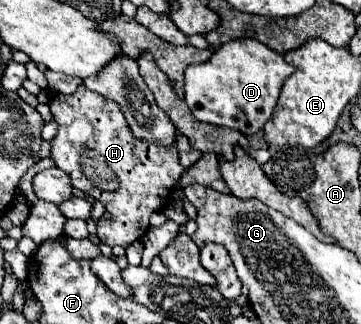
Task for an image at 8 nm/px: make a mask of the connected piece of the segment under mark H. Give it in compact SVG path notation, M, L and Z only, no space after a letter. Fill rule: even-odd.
M83 84L73 94L51 96L49 108L51 108L53 118L59 124L59 132L51 142L53 144L51 158L55 160L57 168L61 168L69 174L75 188L79 188L85 194L93 196L95 200L103 202L107 212L113 214L111 220L97 222L99 240L109 246L127 248L135 240L143 238L149 228L149 216L167 204L169 194L175 188L175 182L183 172L183 168L179 164L177 148L173 144L169 148L157 148L157 144L145 144L143 140L137 140L137 136L133 136L133 132L129 132L129 124L125 122L119 106L115 102L103 98L101 94L85 88Z

